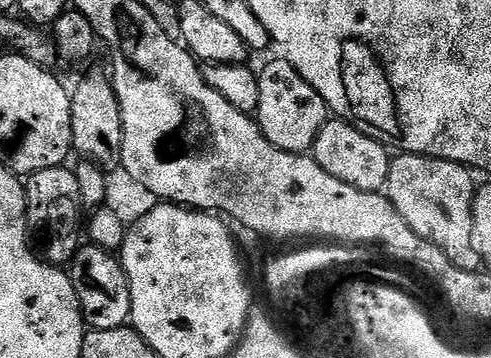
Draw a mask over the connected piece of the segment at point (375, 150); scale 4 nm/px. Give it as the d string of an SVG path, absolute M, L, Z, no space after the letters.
M344 118L329 119L328 123L322 126L310 155L318 162L318 166L322 166L322 170L326 170L326 174L334 174L338 182L346 182L363 192L383 193L388 186L392 165L390 155L388 156L387 150L384 149L387 147L363 127L355 123L347 124L348 122Z

